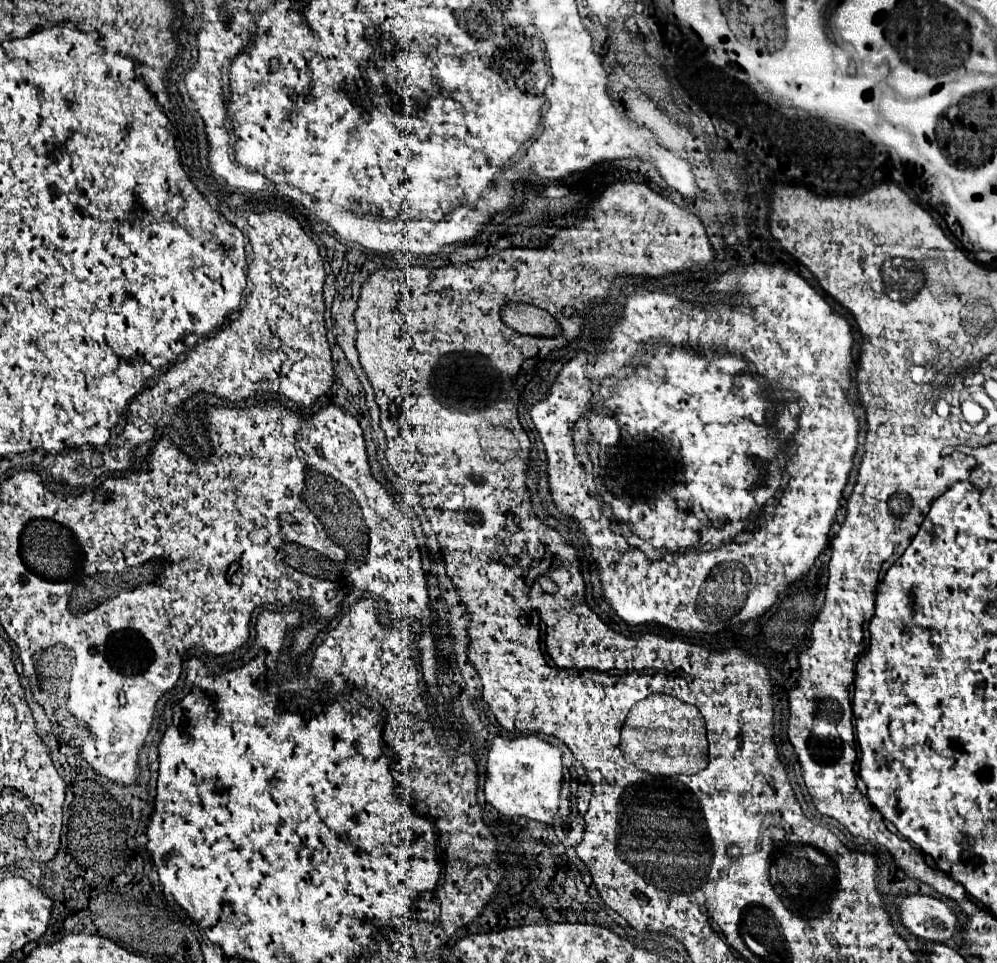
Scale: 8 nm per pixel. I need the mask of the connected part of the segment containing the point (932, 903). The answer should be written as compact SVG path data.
M902 894L896 904L900 922L922 940L946 942L956 932L954 912L938 898L922 894Z

